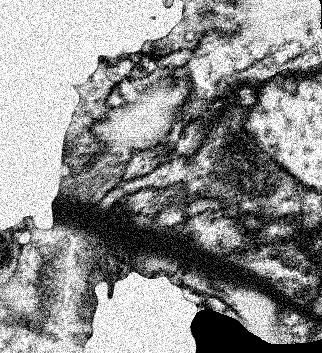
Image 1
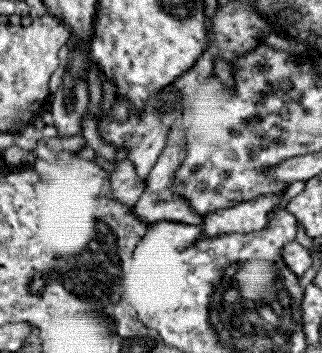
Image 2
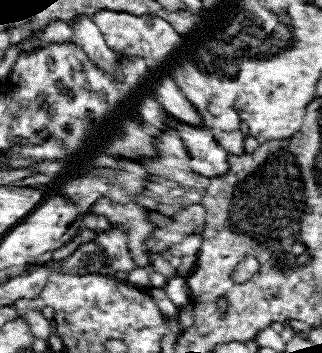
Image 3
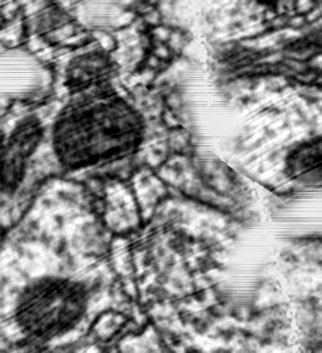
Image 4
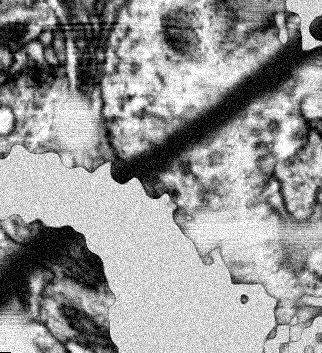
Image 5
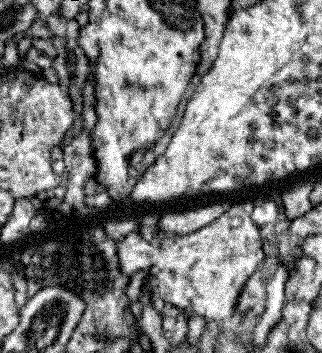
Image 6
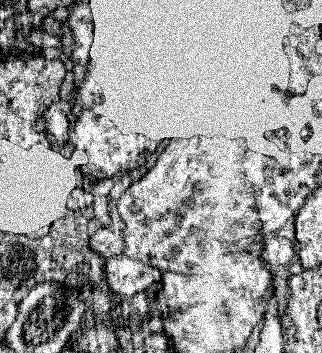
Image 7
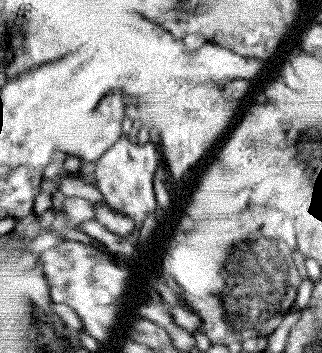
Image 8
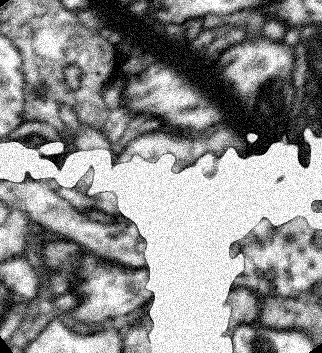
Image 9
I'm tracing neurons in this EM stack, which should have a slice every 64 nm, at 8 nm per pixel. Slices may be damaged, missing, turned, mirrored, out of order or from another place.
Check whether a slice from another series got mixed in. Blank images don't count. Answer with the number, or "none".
8

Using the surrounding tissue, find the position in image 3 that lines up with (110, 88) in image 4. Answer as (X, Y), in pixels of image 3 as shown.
(263, 247)

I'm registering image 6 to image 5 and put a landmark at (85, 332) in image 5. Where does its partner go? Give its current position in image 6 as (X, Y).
(99, 342)

